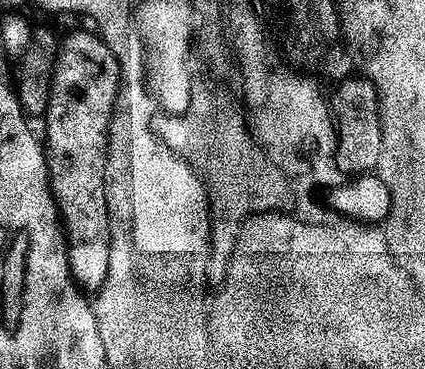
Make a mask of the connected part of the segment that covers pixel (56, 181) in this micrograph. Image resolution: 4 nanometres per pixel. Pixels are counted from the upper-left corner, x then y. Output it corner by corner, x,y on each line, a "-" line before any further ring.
74,29
66,36
61,36
60,46
54,56
54,75
50,79
50,104
46,106
44,122
46,122
46,139
44,135
44,150
46,153
46,171
50,174
50,192
54,194
54,203
58,207
58,213
62,220
66,237
66,256
70,266
70,275
79,288
86,293
97,293
104,285
104,277
108,277
108,253
110,252
110,218
108,217
108,205
106,204
106,149
110,145
110,119
114,115
114,102
118,100
118,62
108,49
108,45
93,30
82,31

